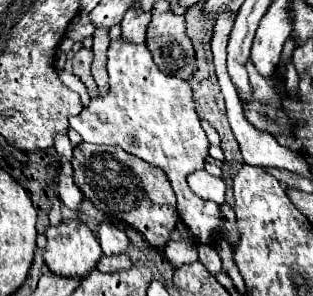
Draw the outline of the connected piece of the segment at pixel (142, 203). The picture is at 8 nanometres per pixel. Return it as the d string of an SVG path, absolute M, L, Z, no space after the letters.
M87 142L73 148L71 164L73 180L87 200L91 200L105 214L113 218L117 216L117 220L141 232L151 246L165 246L169 234L175 230L177 208L173 188L169 186L169 178L165 178L163 170L157 170L157 166L149 166L149 162L131 156L117 146L97 146Z

